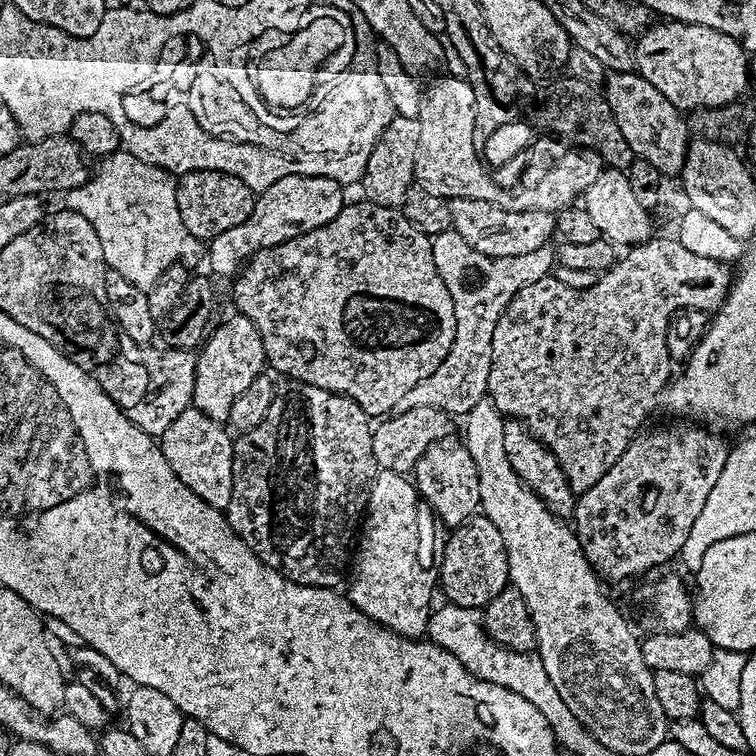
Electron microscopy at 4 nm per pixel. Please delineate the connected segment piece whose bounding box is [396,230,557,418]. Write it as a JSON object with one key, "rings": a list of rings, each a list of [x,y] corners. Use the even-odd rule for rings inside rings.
{"rings":[[[453,230],[434,237],[432,253],[438,274],[442,274],[442,282],[446,282],[446,290],[450,290],[450,298],[454,302],[454,318],[460,316],[456,321],[456,337],[434,374],[430,374],[430,378],[422,378],[414,390],[403,396],[398,401],[396,412],[405,412],[414,406],[434,406],[443,408],[453,417],[464,418],[479,400],[485,399],[490,378],[494,326],[498,326],[498,318],[518,289],[530,282],[538,282],[553,271],[557,263],[556,248],[549,243],[531,254],[487,256],[471,248],[462,234]],[[446,254],[450,254],[450,262],[462,270],[450,268]]]}

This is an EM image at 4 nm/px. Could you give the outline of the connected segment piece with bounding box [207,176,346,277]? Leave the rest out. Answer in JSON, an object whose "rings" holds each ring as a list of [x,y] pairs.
{"rings":[[[329,176],[278,178],[274,186],[257,195],[254,210],[250,218],[242,222],[242,226],[234,226],[234,230],[218,234],[207,245],[208,264],[213,268],[211,271],[217,277],[231,277],[255,252],[261,252],[263,248],[272,248],[290,238],[298,238],[302,233],[314,230],[318,226],[326,226],[326,222],[338,218],[338,214],[344,208],[344,192],[345,185],[339,184]]]}

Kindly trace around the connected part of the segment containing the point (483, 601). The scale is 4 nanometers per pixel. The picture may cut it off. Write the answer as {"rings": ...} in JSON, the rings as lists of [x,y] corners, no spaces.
{"rings":[[[477,514],[462,526],[451,529],[449,536],[452,537],[445,544],[443,541],[442,559],[438,564],[438,584],[444,587],[443,599],[460,607],[483,609],[510,584],[502,534],[498,534],[498,526],[494,526],[487,516]]]}

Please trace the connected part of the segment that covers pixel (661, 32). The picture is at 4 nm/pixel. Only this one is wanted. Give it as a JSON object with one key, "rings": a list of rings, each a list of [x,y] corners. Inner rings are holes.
{"rings":[[[658,22],[635,41],[634,51],[635,71],[681,110],[734,104],[748,88],[749,53],[739,40],[710,26]]]}

